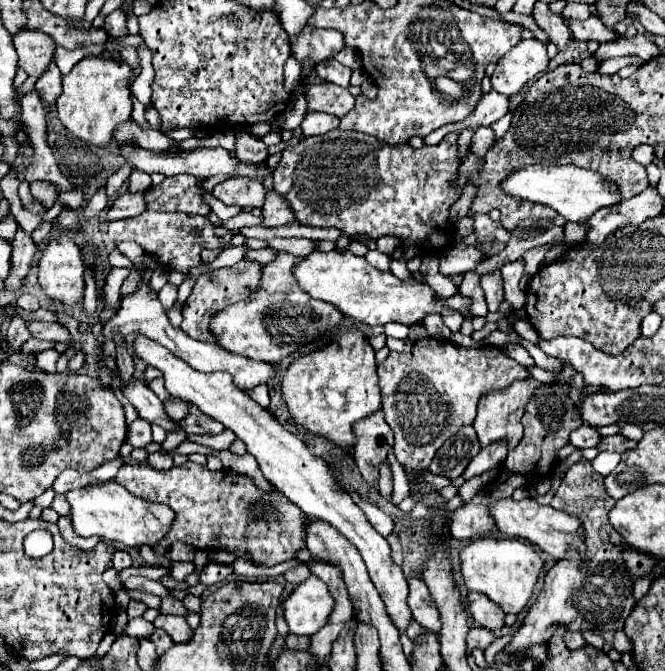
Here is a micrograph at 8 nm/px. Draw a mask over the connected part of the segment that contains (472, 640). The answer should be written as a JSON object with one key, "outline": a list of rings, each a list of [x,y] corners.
{"outline":[[[474,627],[470,629],[468,637],[466,637],[466,643],[468,643],[468,651],[472,651],[474,647],[480,647],[480,649],[486,649],[492,641],[496,639],[496,635],[484,627]]]}

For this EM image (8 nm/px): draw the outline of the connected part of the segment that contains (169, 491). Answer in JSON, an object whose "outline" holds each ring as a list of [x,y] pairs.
{"outline":[[[124,463],[114,477],[132,495],[154,503],[166,503],[176,513],[176,527],[168,531],[152,551],[164,555],[172,543],[182,541],[194,549],[220,549],[234,553],[236,557],[252,555],[252,561],[260,567],[274,567],[282,561],[294,559],[294,555],[306,547],[306,515],[290,499],[276,489],[262,491],[254,485],[252,477],[220,469],[210,471],[204,465],[188,463],[188,467],[172,467],[168,471],[156,471],[150,465]]]}

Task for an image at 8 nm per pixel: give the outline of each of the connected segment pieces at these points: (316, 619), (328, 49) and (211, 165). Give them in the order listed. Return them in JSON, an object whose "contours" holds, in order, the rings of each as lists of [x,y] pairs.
{"contours":[[[[308,577],[302,581],[284,601],[284,619],[290,633],[312,635],[326,625],[332,611],[334,599],[326,585],[318,577]]],[[[304,25],[296,37],[290,37],[290,49],[294,59],[302,65],[310,59],[314,65],[336,57],[344,47],[344,35],[336,29],[318,29],[312,25]]],[[[122,145],[122,155],[140,171],[144,173],[162,173],[166,177],[172,175],[196,175],[196,177],[212,177],[212,175],[232,175],[232,177],[250,177],[264,181],[266,175],[270,175],[268,163],[244,163],[238,157],[232,157],[228,149],[216,147],[216,149],[192,149],[192,151],[180,151],[180,153],[164,153],[164,151],[148,151],[148,149],[130,149],[128,145]]]]}

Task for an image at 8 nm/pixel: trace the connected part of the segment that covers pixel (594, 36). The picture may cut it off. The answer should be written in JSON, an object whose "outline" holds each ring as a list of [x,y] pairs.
{"outline":[[[594,15],[588,17],[586,21],[576,21],[576,23],[568,23],[570,31],[572,31],[572,37],[576,41],[612,41],[612,39],[618,39],[618,35],[614,31],[610,31],[608,27],[602,25],[600,19],[596,19]]]}

